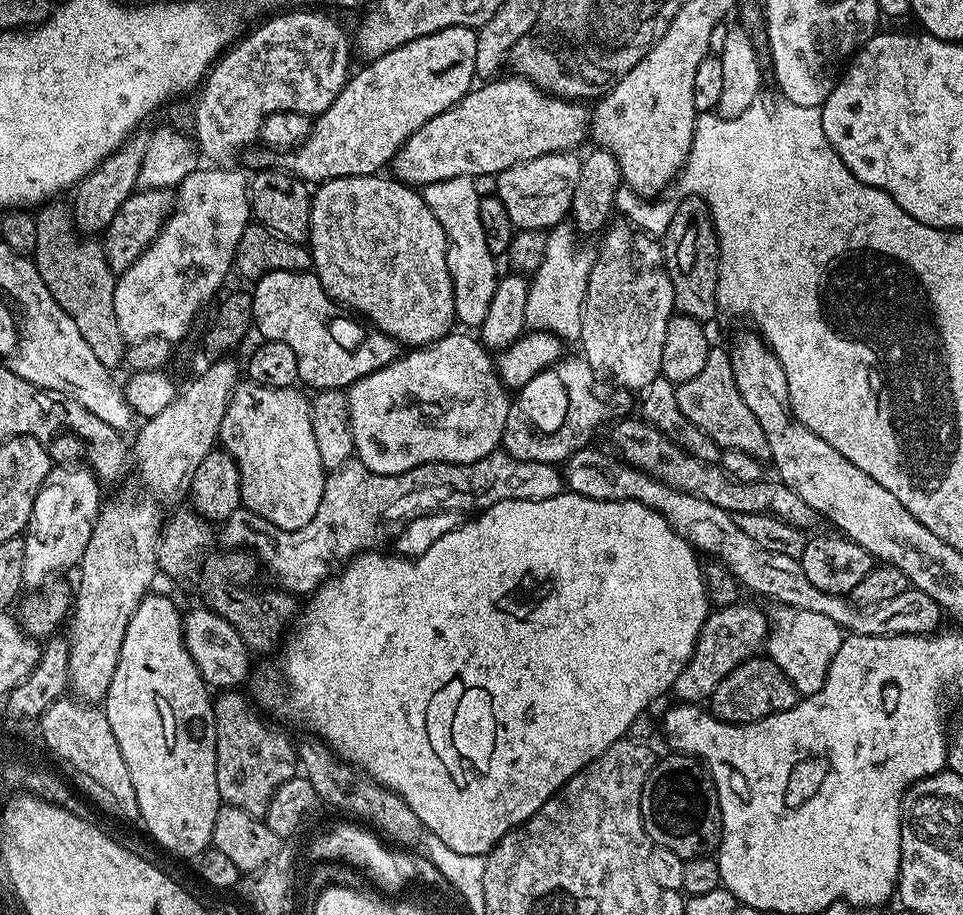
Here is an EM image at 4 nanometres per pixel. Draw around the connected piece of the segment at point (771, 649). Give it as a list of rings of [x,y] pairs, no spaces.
[[[801,612],[795,617],[796,628],[789,632],[776,632],[768,644],[767,655],[792,680],[801,697],[812,696],[823,690],[829,668],[833,665],[840,643],[846,639],[840,625],[835,624],[826,614]]]

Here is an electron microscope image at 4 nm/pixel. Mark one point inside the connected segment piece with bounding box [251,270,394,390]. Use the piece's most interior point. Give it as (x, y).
(333, 351)

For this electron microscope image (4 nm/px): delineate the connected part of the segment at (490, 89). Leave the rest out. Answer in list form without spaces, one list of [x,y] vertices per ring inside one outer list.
[[[513,74],[509,80],[500,79],[492,78],[481,83],[484,84],[481,88],[480,85],[473,87],[453,108],[422,125],[391,159],[390,168],[396,171],[393,172],[395,179],[409,186],[423,186],[459,176],[495,178],[515,164],[530,162],[546,154],[579,149],[584,136],[586,140],[590,132],[590,112],[583,108],[583,103],[544,92],[519,74]]]

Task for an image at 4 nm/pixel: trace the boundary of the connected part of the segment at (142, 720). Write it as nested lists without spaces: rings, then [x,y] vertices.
[[[149,594],[141,600],[130,618],[130,626],[126,626],[126,638],[122,638],[122,650],[118,658],[118,666],[114,670],[114,678],[110,682],[110,690],[102,701],[102,710],[110,722],[110,730],[114,730],[114,738],[118,738],[118,746],[122,750],[122,758],[126,762],[126,770],[130,770],[130,782],[134,782],[134,794],[138,798],[138,810],[142,824],[148,827],[148,832],[168,852],[176,856],[191,858],[212,843],[212,830],[218,818],[218,810],[222,806],[218,794],[218,778],[216,777],[216,719],[212,709],[214,700],[210,695],[209,685],[200,677],[194,658],[184,645],[184,630],[182,627],[182,612],[176,609],[176,604],[168,596]]]

